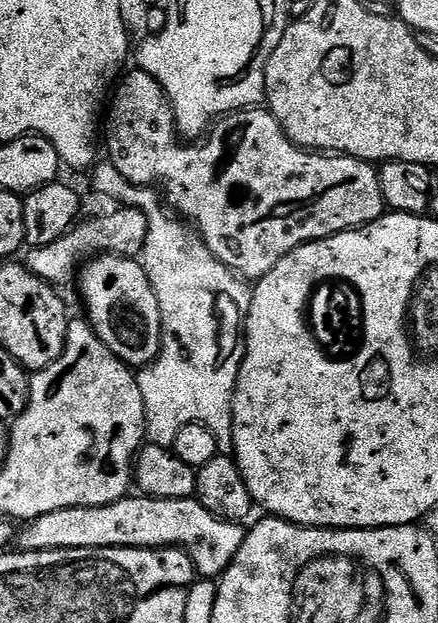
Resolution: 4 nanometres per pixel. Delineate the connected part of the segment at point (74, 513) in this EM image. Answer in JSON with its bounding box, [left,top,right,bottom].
[18,493,245,580]

